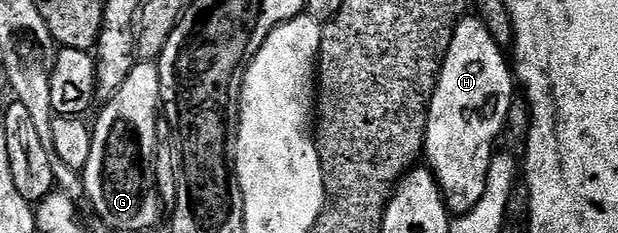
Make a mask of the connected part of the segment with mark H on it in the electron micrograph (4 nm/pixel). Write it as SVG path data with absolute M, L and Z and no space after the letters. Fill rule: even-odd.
M465 17L454 29L454 37L450 41L450 49L444 58L440 76L436 78L436 88L432 94L432 103L428 106L428 127L424 138L424 155L427 166L436 176L436 184L444 195L444 202L453 216L464 217L482 201L482 197L490 189L488 170L494 167L494 148L498 143L497 132L488 131L488 115L496 115L496 123L503 125L507 111L514 100L514 71L504 60L505 52L490 37L490 29L478 17Z

